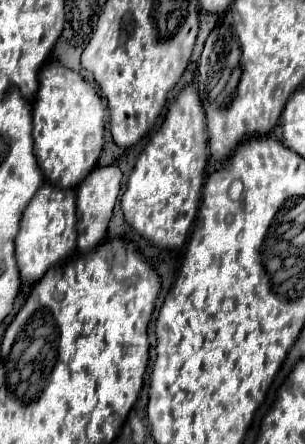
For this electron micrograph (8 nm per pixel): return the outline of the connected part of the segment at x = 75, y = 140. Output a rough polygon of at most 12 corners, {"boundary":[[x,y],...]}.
{"boundary":[[59,61],[39,73],[35,157],[77,187],[97,165],[105,107]]}

